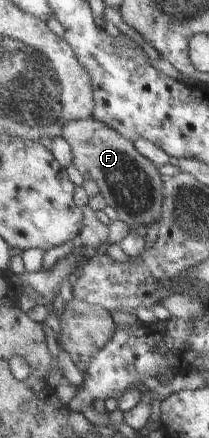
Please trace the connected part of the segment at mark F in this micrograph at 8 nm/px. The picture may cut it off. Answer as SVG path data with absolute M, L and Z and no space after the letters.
M93 117L70 121L63 137L72 149L72 165L85 181L97 183L106 205L115 209L118 219L131 229L150 228L161 221L165 201L163 176L151 160L140 154L133 141Z

